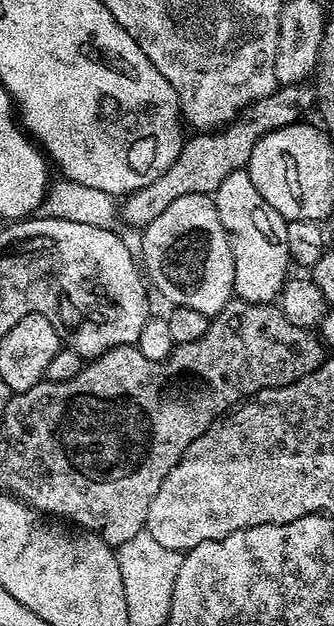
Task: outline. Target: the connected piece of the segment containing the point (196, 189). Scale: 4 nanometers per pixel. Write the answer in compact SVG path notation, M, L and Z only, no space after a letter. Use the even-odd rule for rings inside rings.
M286 83L278 86L277 90L255 101L251 106L241 112L239 118L215 131L194 134L194 139L186 138L181 144L181 152L174 163L151 185L138 191L132 191L123 199L123 219L130 228L144 229L163 213L179 197L188 195L213 195L223 185L226 177L231 173L248 168L251 149L259 145L267 133L275 129L283 129L292 123L302 122L308 111L315 107L315 91L312 86L305 83Z

